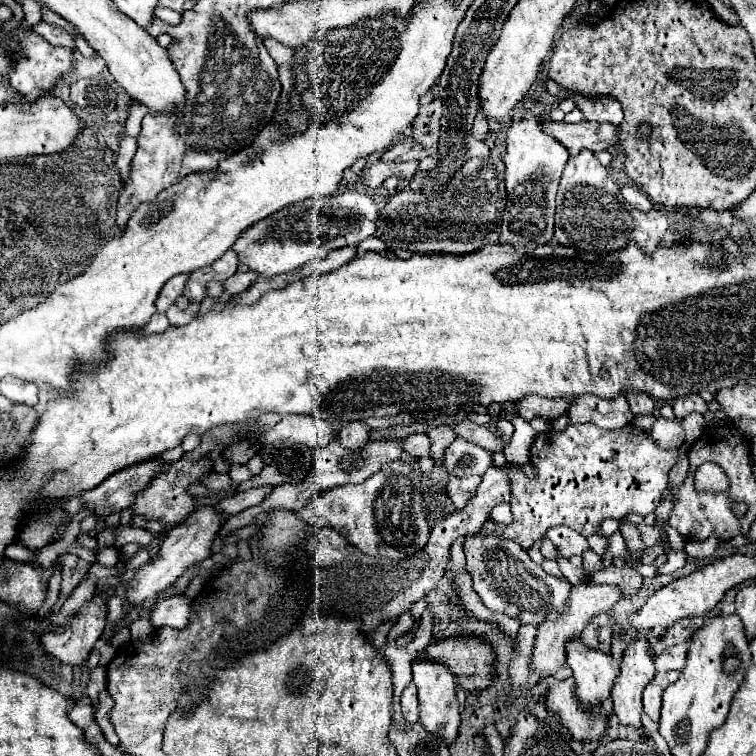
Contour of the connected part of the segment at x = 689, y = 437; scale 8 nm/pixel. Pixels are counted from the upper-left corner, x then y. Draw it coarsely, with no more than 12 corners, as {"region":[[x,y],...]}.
{"region":[[692,412],[680,420],[690,446],[704,430],[702,414]]}

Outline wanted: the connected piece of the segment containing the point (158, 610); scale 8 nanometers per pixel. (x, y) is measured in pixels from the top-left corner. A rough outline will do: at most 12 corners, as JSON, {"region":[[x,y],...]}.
{"region":[[184,594],[162,598],[152,610],[154,628],[184,628],[192,600]]}

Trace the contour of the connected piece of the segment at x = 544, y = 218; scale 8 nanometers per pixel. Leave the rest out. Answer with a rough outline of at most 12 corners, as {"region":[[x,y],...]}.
{"region":[[542,118],[506,132],[508,206],[500,242],[552,240],[570,158]]}

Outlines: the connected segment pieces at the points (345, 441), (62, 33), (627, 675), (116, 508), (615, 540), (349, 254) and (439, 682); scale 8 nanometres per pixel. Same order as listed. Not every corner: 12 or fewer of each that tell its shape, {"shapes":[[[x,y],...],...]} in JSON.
{"shapes":[[[344,424],[340,444],[362,450],[368,440],[368,426]],[[40,22],[34,32],[54,46],[74,48],[66,30]],[[650,646],[624,650],[612,692],[624,726],[642,728],[642,692],[656,674]],[[154,460],[110,474],[82,492],[96,516],[130,508],[162,472]],[[620,534],[610,536],[604,554],[604,566],[610,566],[614,556],[626,556],[626,546]],[[357,247],[331,251],[324,260],[302,266],[306,276],[325,274],[347,264]],[[412,662],[420,724],[456,740],[454,676],[442,664]]]}

